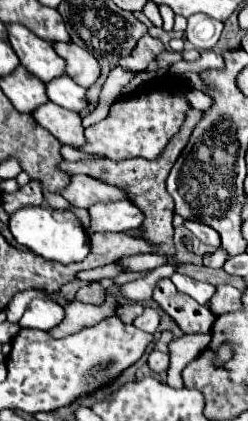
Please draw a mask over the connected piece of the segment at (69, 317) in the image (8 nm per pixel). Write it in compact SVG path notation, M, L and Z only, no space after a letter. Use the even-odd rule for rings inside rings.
M108 294L108 298L102 304L98 304L98 306L96 304L84 304L84 302L72 300L66 306L66 318L50 334L54 338L66 336L66 334L74 334L74 332L78 332L82 328L98 324L100 320L112 316L114 312L116 312L116 298L112 294Z

